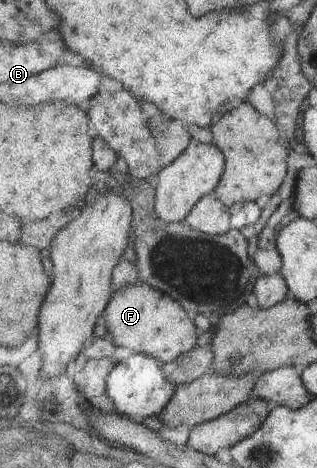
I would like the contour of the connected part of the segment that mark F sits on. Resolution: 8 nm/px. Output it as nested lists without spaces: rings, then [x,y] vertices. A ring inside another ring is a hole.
[[[145,282],[114,290],[103,317],[107,333],[112,334],[116,346],[124,346],[137,354],[155,357],[163,363],[172,363],[197,346],[197,328],[186,308],[168,294]]]

